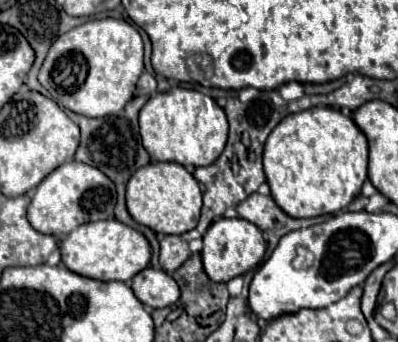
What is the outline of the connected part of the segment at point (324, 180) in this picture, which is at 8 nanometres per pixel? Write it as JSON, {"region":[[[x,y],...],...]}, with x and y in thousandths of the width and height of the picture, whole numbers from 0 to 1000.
{"region":[[[781,313],[766,319],[756,330],[736,330],[721,336],[671,401],[666,418],[666,442],[661,442],[661,494],[666,494],[666,518],[671,518],[671,541],[681,547],[681,576],[686,588],[731,635],[802,635],[802,629],[827,629],[827,623],[847,623],[857,611],[867,611],[902,564],[907,564],[907,541],[922,523],[922,406],[907,389],[907,377],[887,360],[882,342],[867,342],[857,325],[847,319],[827,319],[827,313]]]}

